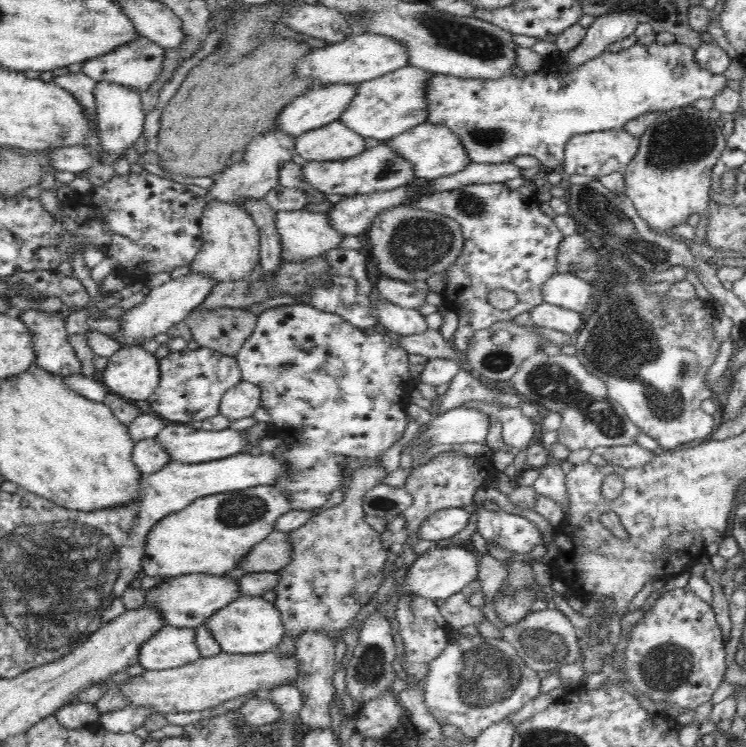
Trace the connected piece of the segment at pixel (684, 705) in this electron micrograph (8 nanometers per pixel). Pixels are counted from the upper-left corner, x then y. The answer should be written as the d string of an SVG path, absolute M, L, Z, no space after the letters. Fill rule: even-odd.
M689 586L676 588L658 598L651 609L630 627L631 637L625 649L625 672L631 684L650 700L668 702L676 708L682 708L684 712L696 711L710 701L727 671L726 642L722 641L720 625L714 616L714 608L696 596Z

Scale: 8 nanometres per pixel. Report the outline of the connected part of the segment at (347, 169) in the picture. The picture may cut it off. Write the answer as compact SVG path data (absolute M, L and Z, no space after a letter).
M385 140L352 158L326 162L307 161L301 167L303 180L306 184L309 182L312 188L321 190L324 194L340 194L346 197L392 190L414 182L417 177L414 176L413 166L392 150Z

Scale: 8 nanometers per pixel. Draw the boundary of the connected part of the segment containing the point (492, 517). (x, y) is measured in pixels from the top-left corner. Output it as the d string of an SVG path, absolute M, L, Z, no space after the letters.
M480 510L477 533L486 544L496 544L515 554L529 553L537 544L544 542L538 528L522 516L507 514L504 510Z

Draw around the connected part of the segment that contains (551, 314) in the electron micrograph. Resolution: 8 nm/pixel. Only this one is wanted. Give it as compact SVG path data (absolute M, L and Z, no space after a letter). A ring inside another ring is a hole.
M548 302L535 306L529 313L529 323L569 335L579 332L585 321L585 318L580 316L581 313Z

